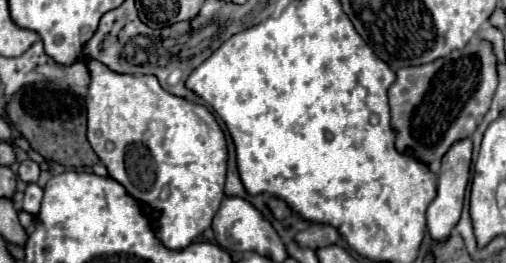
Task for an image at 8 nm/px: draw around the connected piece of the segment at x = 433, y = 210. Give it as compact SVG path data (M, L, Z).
M464 139L458 141L450 147L450 151L442 159L442 167L436 179L436 199L430 203L426 211L426 225L428 233L434 241L446 241L450 237L450 231L458 225L460 213L462 213L462 203L464 203L464 193L470 177L470 155L472 155L472 141Z

